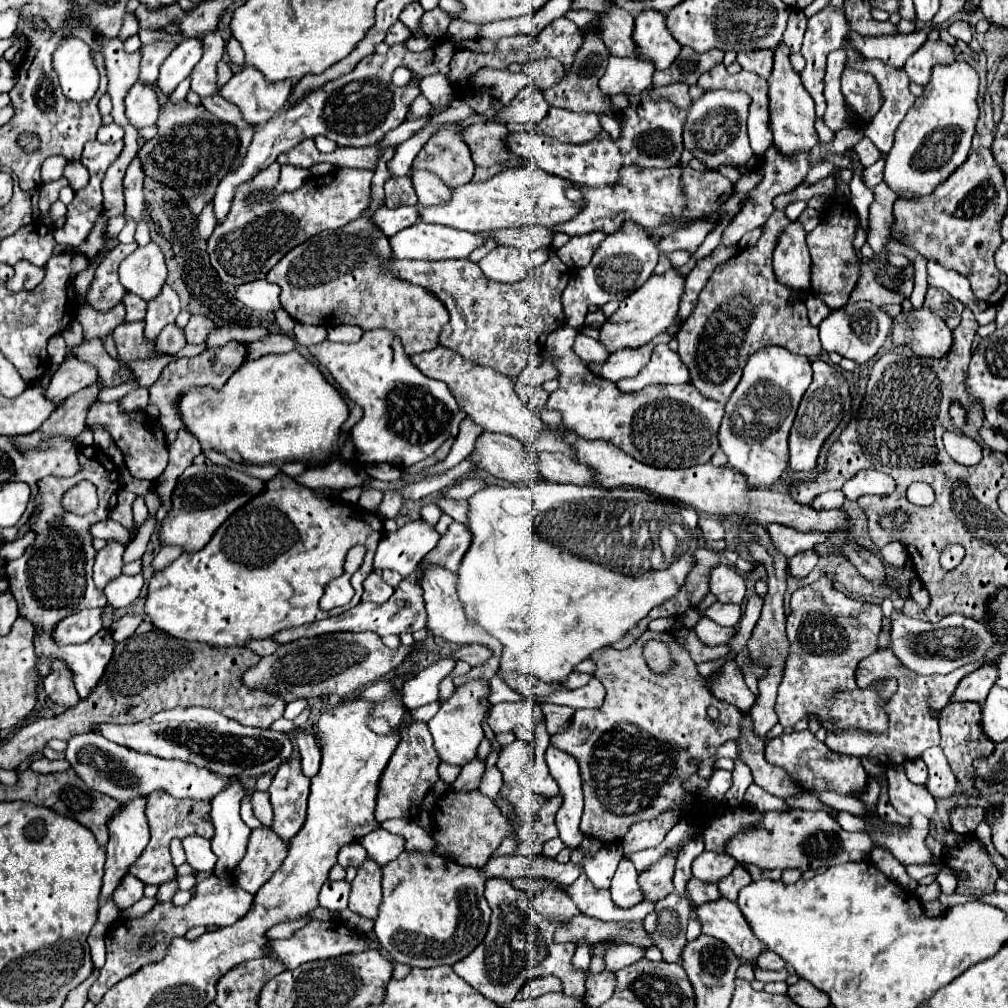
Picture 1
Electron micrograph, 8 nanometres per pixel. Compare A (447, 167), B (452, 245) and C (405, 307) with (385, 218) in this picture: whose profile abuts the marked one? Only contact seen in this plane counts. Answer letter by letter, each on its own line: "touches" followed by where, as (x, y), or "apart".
A: apart
B: touches (403, 228)
C: touches (375, 223)

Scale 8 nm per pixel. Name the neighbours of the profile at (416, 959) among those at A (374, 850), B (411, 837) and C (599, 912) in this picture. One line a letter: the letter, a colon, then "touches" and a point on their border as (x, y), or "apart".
A: touches (393, 858)
B: touches (420, 851)
C: touches (574, 881)

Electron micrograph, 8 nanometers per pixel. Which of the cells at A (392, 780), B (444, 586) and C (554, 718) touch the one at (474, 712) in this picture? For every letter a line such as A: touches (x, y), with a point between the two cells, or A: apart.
A: touches (433, 742)
B: touches (472, 680)
C: apart

